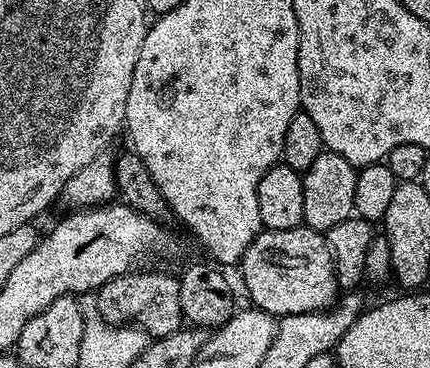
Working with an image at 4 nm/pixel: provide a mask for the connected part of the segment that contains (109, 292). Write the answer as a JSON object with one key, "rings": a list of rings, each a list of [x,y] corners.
{"rings":[[[137,271],[111,277],[95,292],[103,321],[118,325],[136,325],[153,339],[161,339],[182,330],[185,314],[179,305],[180,278],[163,271]]]}

